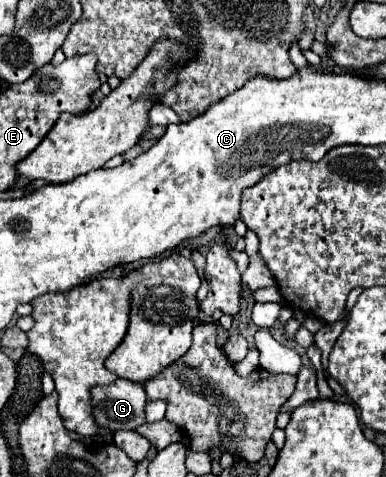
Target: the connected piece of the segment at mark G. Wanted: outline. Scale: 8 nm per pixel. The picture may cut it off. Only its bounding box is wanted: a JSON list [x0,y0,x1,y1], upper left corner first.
[91,378,147,430]

